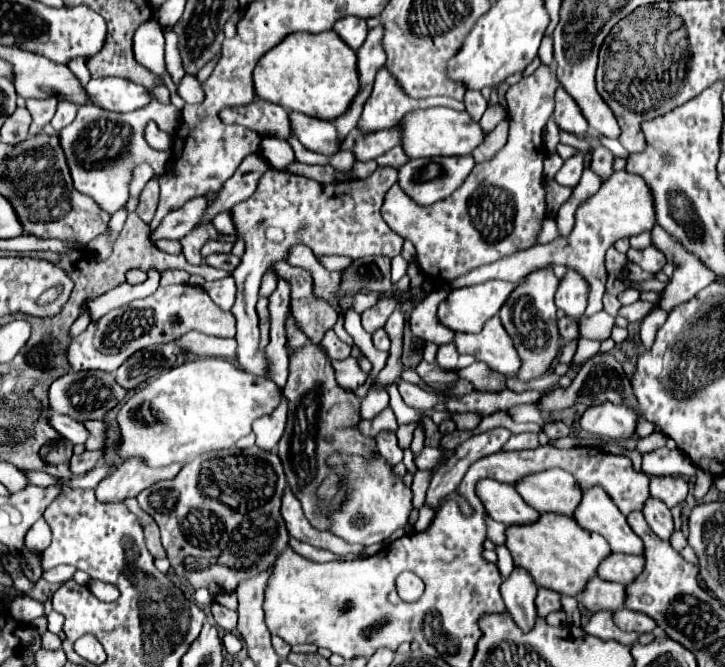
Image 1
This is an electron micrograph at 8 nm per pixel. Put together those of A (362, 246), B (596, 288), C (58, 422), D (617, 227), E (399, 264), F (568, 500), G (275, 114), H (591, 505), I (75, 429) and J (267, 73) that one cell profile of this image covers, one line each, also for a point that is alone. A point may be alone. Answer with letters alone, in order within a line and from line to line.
A
B D
C I
E
F
G
H
J

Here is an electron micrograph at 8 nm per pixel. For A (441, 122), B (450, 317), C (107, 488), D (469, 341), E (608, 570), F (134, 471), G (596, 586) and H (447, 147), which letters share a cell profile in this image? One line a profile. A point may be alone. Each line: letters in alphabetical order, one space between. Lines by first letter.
A H
B
C F
D
E
G

